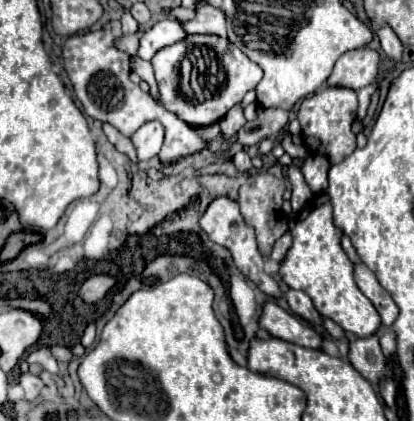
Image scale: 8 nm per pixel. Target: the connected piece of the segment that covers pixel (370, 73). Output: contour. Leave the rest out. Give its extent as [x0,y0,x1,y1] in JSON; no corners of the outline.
[327,48,381,90]

